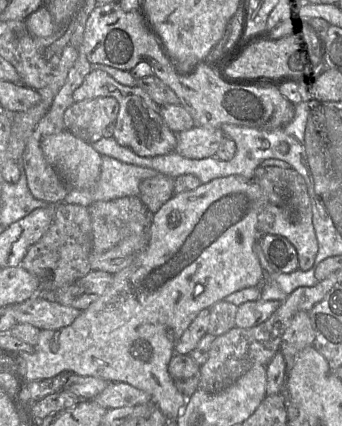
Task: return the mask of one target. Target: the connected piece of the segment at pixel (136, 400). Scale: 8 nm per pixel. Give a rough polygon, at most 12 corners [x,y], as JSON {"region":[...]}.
{"region":[[123,382],[109,383],[93,400],[105,409],[152,401]]}

